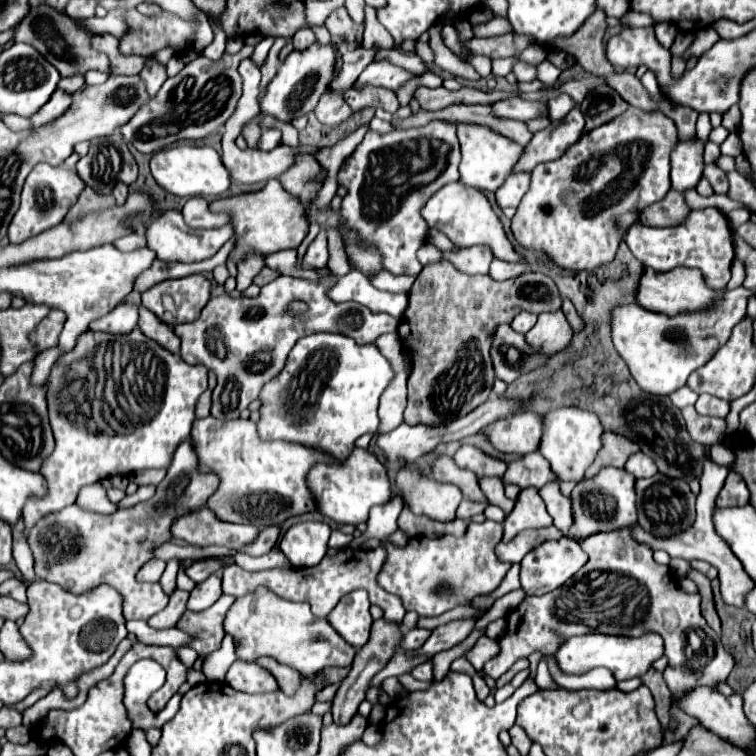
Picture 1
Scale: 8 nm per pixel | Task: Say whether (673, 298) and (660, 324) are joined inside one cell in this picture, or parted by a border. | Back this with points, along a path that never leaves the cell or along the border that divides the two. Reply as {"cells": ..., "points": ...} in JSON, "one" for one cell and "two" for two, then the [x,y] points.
{"cells":"two","points":[[636,302],[637,305],[647,309],[647,311],[670,316],[698,313],[700,310],[711,308]]}

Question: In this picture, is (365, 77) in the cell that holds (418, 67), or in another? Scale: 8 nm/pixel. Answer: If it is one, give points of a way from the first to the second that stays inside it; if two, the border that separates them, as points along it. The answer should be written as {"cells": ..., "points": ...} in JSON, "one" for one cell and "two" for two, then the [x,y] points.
{"cells":"two","points":[[374,61],[388,58],[394,65],[407,69],[407,71],[417,77]]}

